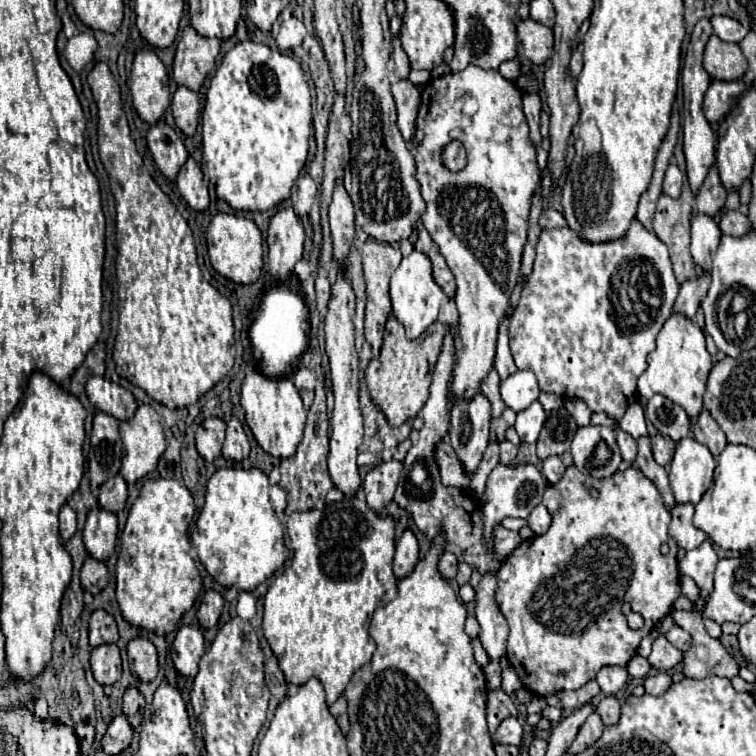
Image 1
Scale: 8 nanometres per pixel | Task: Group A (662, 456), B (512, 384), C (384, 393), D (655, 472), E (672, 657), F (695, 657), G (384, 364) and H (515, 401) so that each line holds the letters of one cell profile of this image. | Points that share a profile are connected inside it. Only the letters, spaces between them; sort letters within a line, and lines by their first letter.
A
B H
C G
D
E
F

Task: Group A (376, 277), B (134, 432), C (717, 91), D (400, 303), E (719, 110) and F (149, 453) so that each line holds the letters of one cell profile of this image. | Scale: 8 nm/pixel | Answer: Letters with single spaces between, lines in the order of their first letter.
A
B F
C E
D

